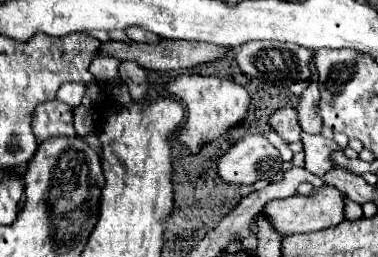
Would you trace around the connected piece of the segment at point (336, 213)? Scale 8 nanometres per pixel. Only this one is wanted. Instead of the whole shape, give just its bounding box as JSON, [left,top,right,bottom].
[262,187,346,235]

